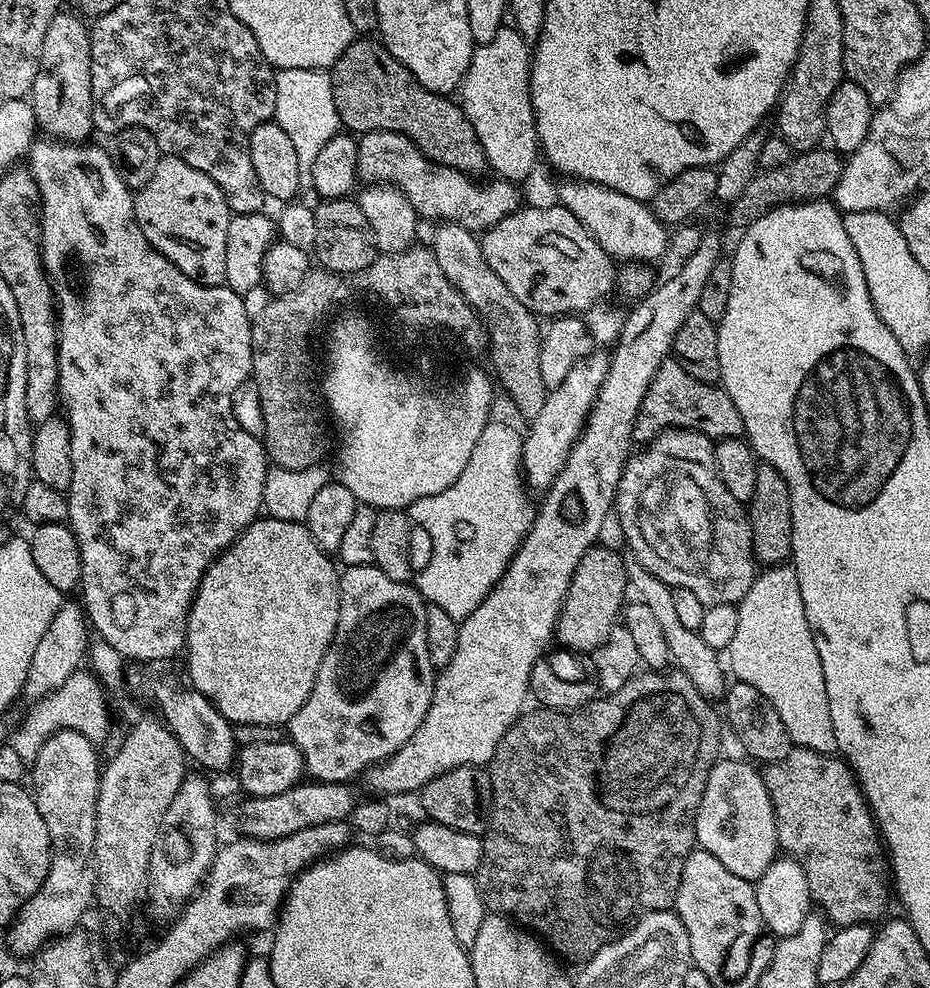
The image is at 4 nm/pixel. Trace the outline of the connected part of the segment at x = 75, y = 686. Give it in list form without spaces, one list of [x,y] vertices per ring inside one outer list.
[[[81,670],[75,672],[58,690],[42,700],[37,700],[31,705],[28,717],[16,728],[16,733],[10,736],[10,743],[14,750],[25,762],[31,762],[41,750],[42,744],[58,731],[68,729],[78,731],[93,742],[100,742],[108,736],[108,714],[110,715],[109,699],[105,695],[105,689],[91,671]]]

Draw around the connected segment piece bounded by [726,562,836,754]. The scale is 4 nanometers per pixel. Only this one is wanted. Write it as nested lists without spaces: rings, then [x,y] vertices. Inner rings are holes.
[[[785,562],[775,566],[768,566],[757,575],[756,580],[750,586],[750,590],[740,599],[736,608],[736,621],[738,627],[734,629],[734,642],[730,642],[726,649],[726,664],[737,681],[741,684],[754,686],[758,694],[762,694],[778,710],[778,718],[782,718],[782,726],[786,726],[786,734],[790,734],[793,745],[798,748],[809,748],[815,752],[836,752],[836,739],[834,738],[834,722],[830,722],[830,702],[826,698],[826,678],[822,678],[822,662],[818,662],[818,646],[814,646],[814,634],[810,630],[810,622],[806,622],[806,610],[802,606],[802,594],[798,590],[798,574],[791,563]]]

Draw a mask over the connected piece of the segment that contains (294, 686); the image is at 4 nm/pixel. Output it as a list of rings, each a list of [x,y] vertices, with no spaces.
[[[258,518],[225,552],[221,552],[206,570],[196,591],[196,597],[192,600],[186,626],[184,646],[186,657],[188,656],[188,676],[192,679],[191,687],[203,694],[228,719],[229,724],[233,726],[242,724],[284,726],[294,718],[294,714],[298,714],[298,710],[302,710],[302,702],[310,698],[310,690],[314,690],[314,678],[318,678],[318,666],[322,666],[322,658],[326,658],[326,650],[338,626],[340,572],[334,560],[334,565],[332,565],[332,560],[333,557],[322,551],[318,542],[314,542],[307,523]]]

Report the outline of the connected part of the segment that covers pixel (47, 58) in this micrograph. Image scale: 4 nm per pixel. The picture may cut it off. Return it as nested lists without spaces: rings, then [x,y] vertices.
[[[61,10],[54,14],[46,38],[42,38],[42,54],[38,62],[38,74],[32,83],[30,103],[39,129],[61,142],[84,142],[93,135],[92,122],[92,59],[90,58],[90,28],[75,11]]]

